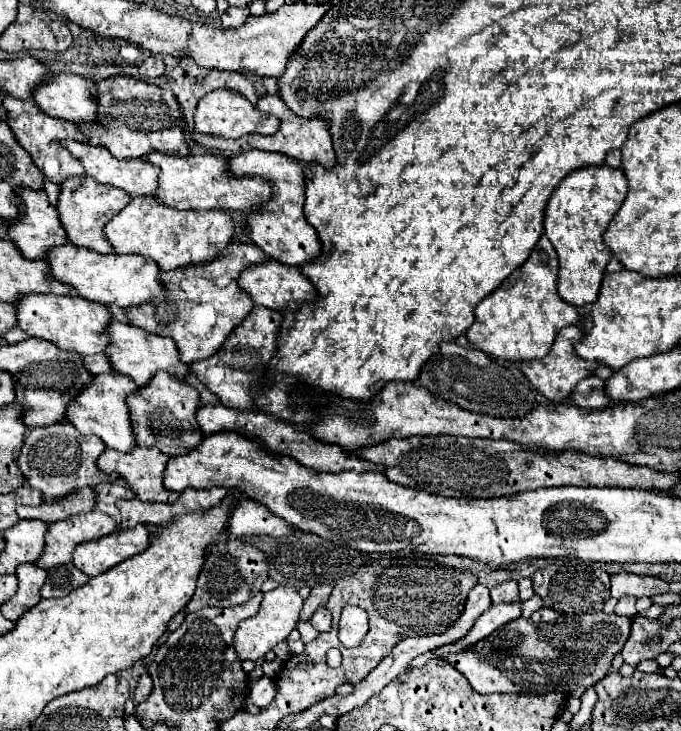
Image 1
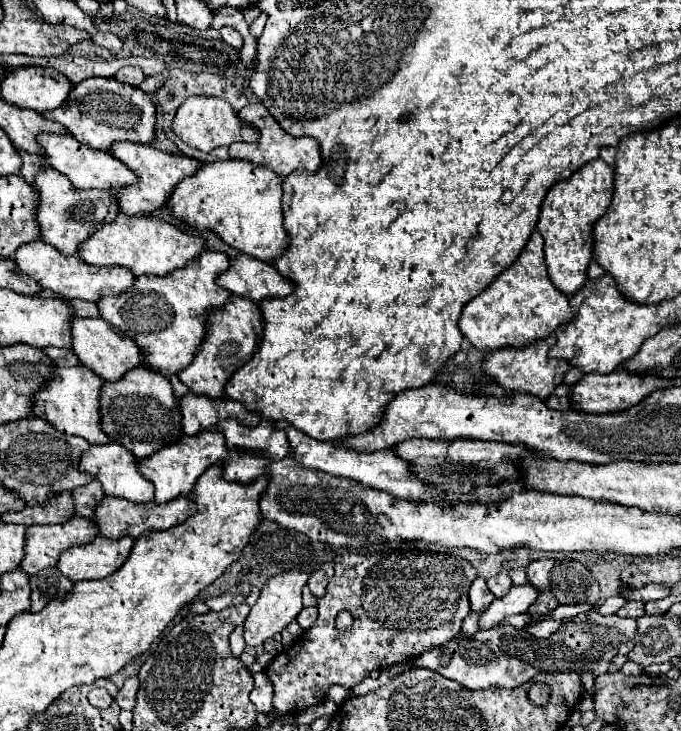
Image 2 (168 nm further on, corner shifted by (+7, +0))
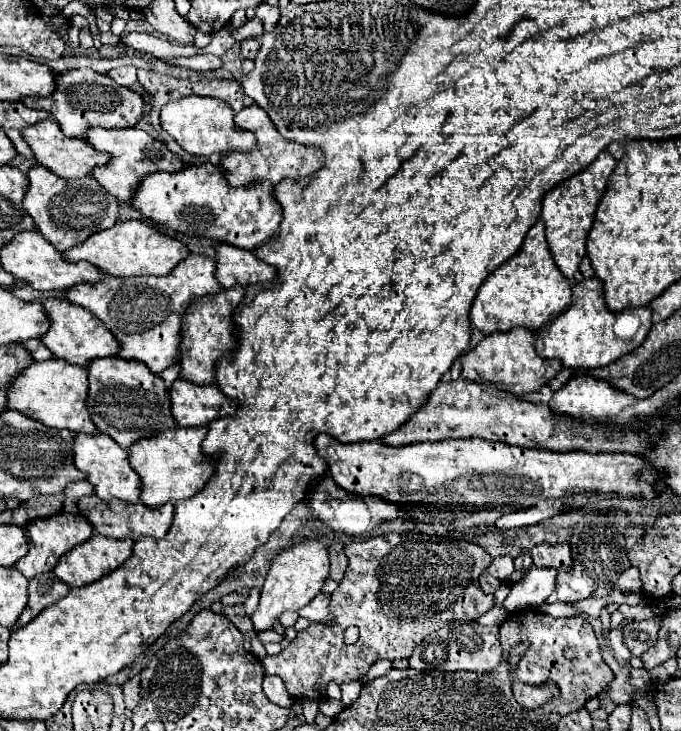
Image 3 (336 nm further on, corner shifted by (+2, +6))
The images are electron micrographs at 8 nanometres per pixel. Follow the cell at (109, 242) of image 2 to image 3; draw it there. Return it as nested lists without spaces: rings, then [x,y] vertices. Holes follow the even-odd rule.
[[[118,221],[114,227],[106,231],[98,231],[90,235],[84,243],[78,247],[72,247],[70,251],[62,253],[62,257],[68,263],[88,261],[100,271],[114,275],[114,277],[130,277],[130,275],[168,275],[182,259],[186,259],[190,253],[184,243],[178,239],[172,239],[164,233],[158,233],[156,229],[148,227],[144,221]]]

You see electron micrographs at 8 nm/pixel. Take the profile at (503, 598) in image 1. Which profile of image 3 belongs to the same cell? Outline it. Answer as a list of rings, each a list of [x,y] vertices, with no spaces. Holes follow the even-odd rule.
[[[502,555],[502,557],[492,559],[492,563],[488,565],[488,573],[494,575],[494,577],[498,577],[498,579],[502,579],[502,581],[504,581],[512,571],[514,571],[514,563],[512,563],[512,557],[508,557],[508,555]]]

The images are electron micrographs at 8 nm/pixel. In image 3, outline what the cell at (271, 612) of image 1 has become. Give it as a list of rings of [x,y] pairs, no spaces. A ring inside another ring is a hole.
[[[304,541],[298,545],[292,545],[290,549],[282,549],[276,559],[272,559],[272,565],[268,569],[258,609],[250,615],[256,631],[272,629],[272,623],[282,611],[298,611],[300,607],[308,605],[320,591],[324,581],[330,573],[330,559],[328,559],[328,547],[320,541]]]

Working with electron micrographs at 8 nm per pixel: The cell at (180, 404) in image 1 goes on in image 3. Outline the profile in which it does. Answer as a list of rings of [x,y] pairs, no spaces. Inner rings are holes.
[[[120,357],[94,359],[88,367],[88,413],[96,429],[104,435],[110,435],[120,447],[128,449],[142,437],[152,437],[176,427],[176,421],[170,413],[170,397],[164,381],[154,375],[140,361],[126,361]]]

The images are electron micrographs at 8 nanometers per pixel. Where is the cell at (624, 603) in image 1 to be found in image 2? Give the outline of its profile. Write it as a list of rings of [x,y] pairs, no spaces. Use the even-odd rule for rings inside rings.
[[[629,601],[627,605],[623,605],[619,611],[617,611],[617,615],[621,615],[621,617],[641,617],[641,615],[645,615],[645,611],[643,611],[643,603],[641,601]]]

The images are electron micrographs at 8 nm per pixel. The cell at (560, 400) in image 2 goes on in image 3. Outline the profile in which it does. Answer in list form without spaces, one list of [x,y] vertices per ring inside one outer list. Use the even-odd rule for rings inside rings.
[[[544,385],[540,391],[534,391],[530,395],[520,395],[518,399],[524,399],[524,401],[532,401],[532,403],[548,403],[552,399],[552,389],[548,385]]]

